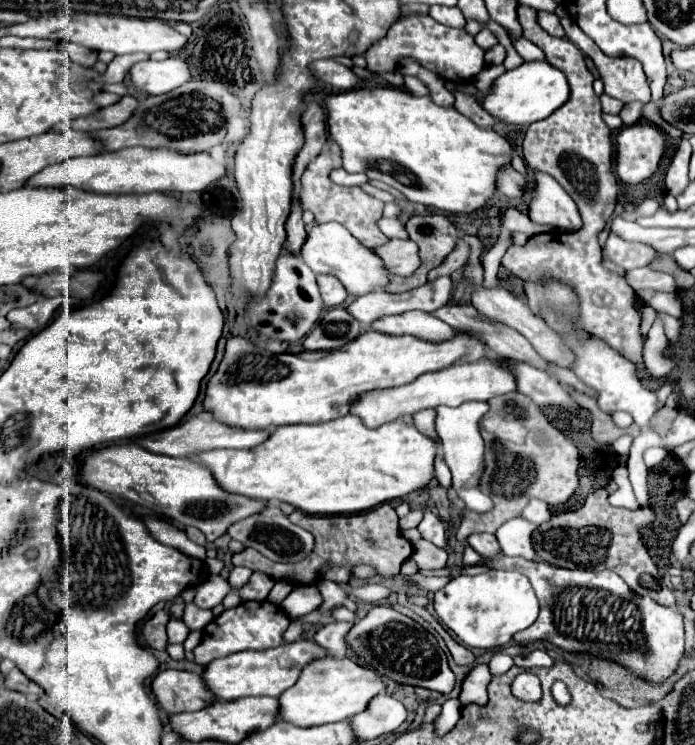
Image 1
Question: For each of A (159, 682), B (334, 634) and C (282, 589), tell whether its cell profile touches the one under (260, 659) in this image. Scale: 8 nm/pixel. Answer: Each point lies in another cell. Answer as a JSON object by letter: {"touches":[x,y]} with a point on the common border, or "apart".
{"A":{"touches":[206,687]},"B":{"touches":[319,645]},"C":"apart"}

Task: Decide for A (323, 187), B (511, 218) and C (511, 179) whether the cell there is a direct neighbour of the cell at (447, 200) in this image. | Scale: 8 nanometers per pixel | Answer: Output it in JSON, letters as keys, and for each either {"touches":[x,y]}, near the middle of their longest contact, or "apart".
{"A":{"touches":[339,149]},"B":"apart","C":{"touches":[496,175]}}

